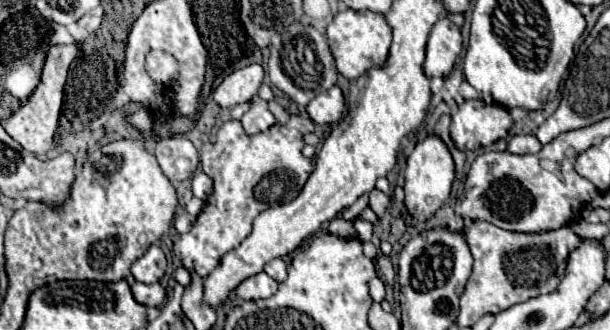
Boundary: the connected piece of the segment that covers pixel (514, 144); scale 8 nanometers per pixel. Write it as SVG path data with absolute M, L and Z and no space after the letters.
M515 135L509 141L507 151L517 153L517 155L525 155L525 153L537 153L537 151L541 151L541 147L543 145L537 141L535 135Z

